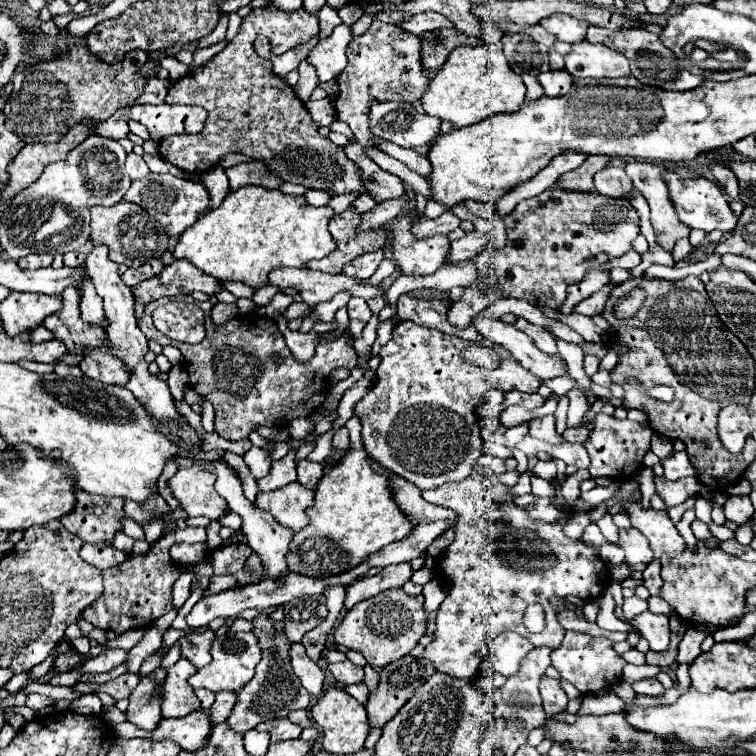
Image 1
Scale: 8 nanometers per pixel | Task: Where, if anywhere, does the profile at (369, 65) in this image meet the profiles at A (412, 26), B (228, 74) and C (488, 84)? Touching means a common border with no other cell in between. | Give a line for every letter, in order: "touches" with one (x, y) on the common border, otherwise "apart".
A: touches (406, 34)
B: touches (359, 167)
C: touches (426, 89)

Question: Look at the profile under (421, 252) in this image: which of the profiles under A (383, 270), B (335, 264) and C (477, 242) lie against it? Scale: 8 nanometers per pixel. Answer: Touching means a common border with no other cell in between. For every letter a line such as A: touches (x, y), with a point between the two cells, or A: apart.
A: touches (393, 261)
B: touches (390, 236)
C: touches (450, 253)

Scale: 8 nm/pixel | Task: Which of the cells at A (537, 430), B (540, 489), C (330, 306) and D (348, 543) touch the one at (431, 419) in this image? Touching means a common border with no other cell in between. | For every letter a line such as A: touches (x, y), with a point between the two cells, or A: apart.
A: apart
B: apart
C: apart
D: touches (360, 433)

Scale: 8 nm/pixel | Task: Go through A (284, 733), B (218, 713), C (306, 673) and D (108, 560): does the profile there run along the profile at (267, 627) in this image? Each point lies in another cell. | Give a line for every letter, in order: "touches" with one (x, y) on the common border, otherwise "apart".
A: touches (271, 719)
B: touches (232, 707)
C: touches (294, 671)
D: apart

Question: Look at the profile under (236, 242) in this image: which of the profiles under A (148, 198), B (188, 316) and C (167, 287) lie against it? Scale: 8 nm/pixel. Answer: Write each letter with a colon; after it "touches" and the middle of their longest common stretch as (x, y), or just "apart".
A: touches (194, 223)
B: apart
C: touches (200, 268)

